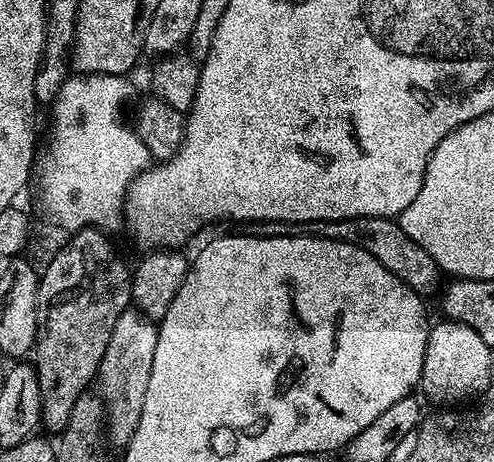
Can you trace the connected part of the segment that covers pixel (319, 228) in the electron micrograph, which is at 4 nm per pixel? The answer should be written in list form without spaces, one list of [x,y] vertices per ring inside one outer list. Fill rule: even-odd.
[[[359,216],[349,220],[323,220],[290,225],[281,220],[273,220],[263,225],[262,232],[266,236],[321,236],[358,244],[370,254],[374,254],[374,258],[378,258],[378,262],[382,262],[386,270],[393,272],[399,280],[405,280],[415,292],[421,294],[427,294],[442,279],[440,267],[434,262],[434,258],[430,258],[430,254],[426,254],[426,250],[422,250],[422,246],[418,246],[414,238],[404,233],[395,219],[387,216]]]

